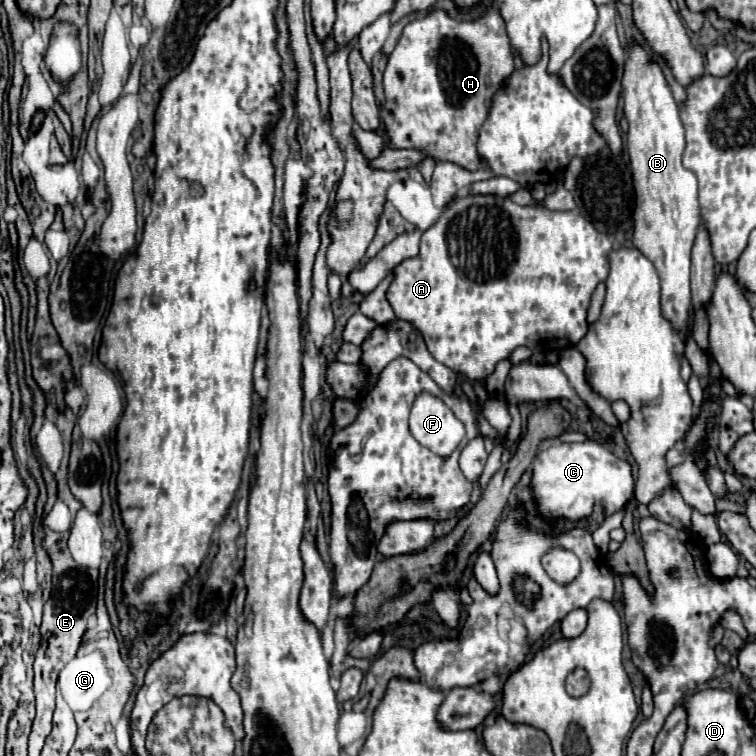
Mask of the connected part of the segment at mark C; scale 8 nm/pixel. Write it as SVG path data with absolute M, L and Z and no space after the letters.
M596 442L552 444L538 452L538 462L534 464L532 492L538 500L540 512L550 520L580 520L590 516L594 502L600 502L606 514L616 514L634 498L634 488L636 478L632 474L632 466Z

